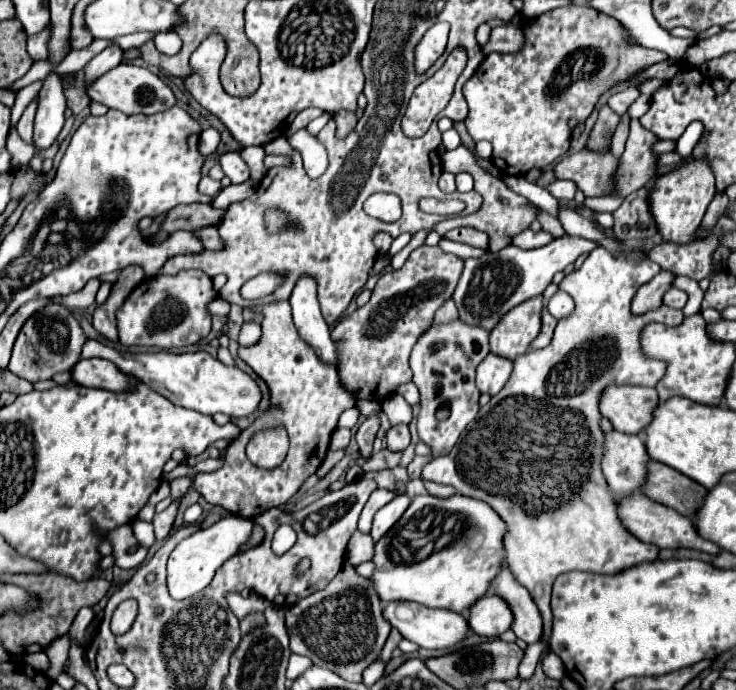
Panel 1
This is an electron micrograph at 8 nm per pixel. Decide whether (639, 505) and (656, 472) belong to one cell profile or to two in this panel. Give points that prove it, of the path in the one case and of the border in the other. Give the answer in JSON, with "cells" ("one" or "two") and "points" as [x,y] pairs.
{"cells":"two","points":[[642,493],[659,504],[675,509],[683,516],[696,519]]}

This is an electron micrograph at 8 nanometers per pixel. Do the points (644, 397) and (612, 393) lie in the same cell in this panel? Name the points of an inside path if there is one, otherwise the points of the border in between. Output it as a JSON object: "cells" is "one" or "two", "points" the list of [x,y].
{"cells":"one","points":[[628,391]]}

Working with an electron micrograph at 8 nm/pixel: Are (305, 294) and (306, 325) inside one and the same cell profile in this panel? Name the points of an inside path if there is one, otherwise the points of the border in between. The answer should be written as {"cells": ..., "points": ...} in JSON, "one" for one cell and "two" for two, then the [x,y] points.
{"cells":"one","points":[[309,324]]}

